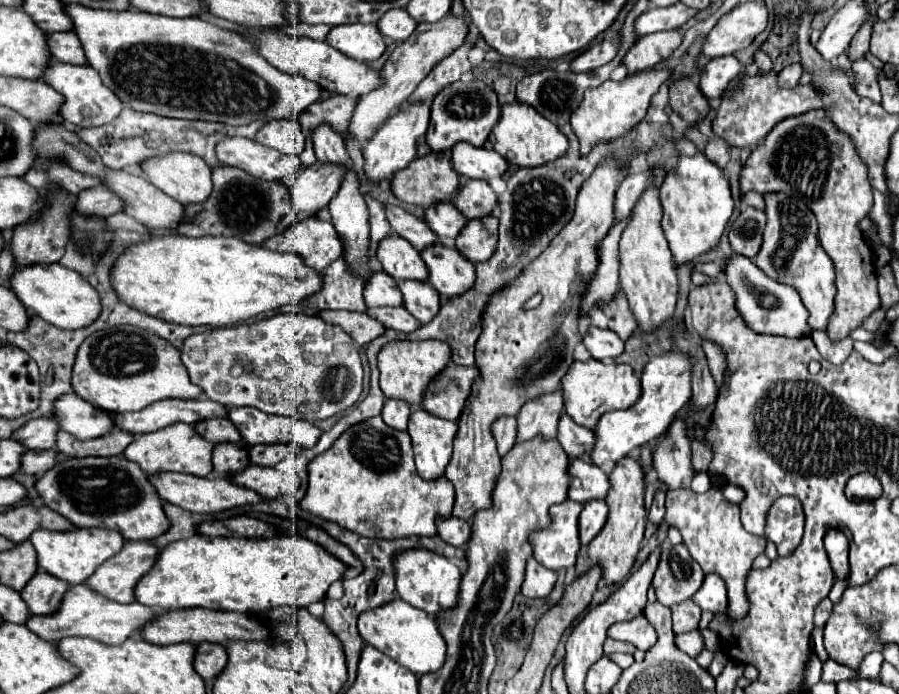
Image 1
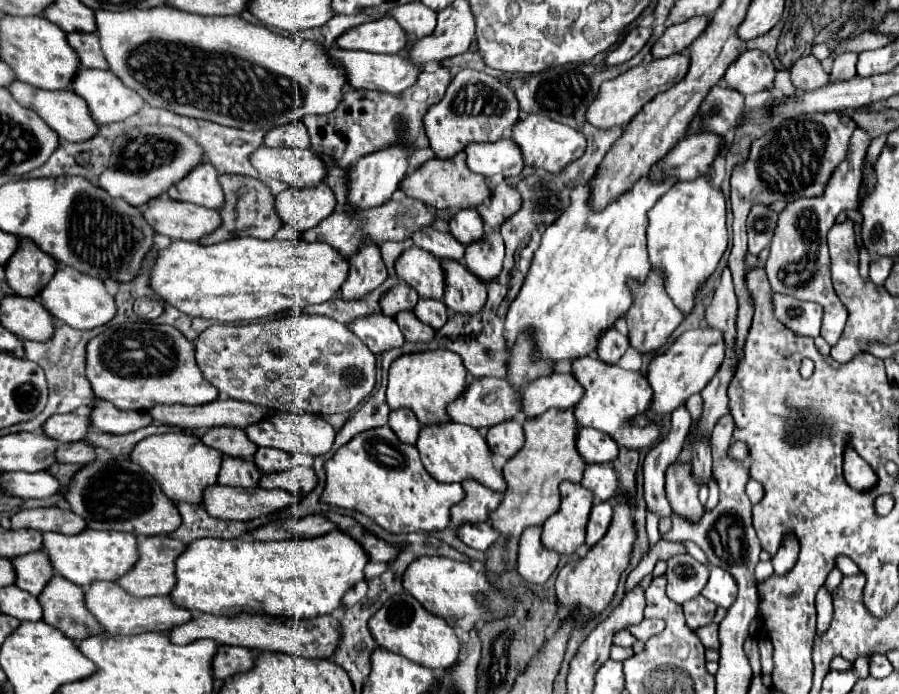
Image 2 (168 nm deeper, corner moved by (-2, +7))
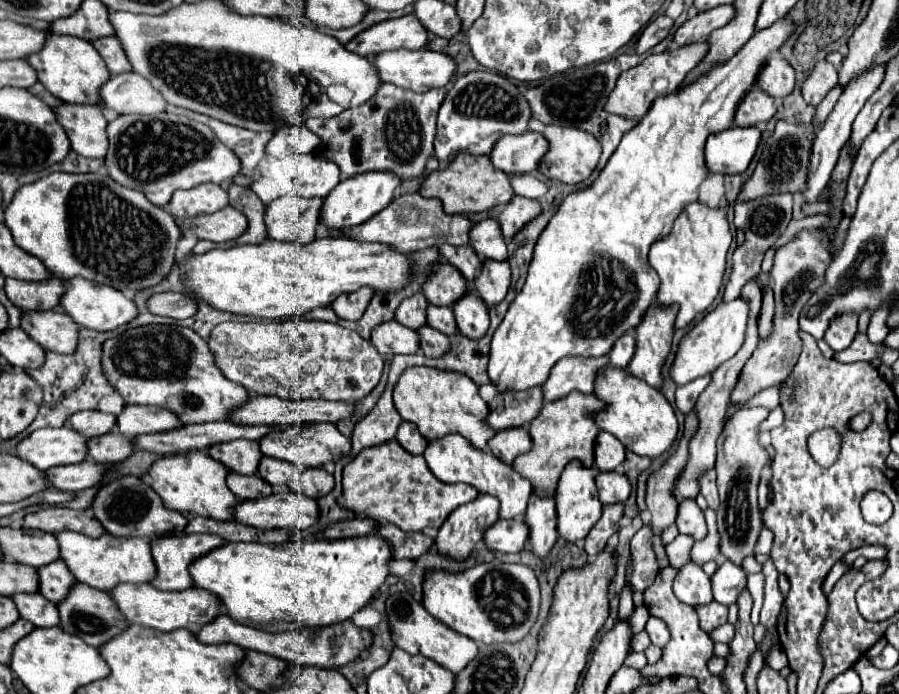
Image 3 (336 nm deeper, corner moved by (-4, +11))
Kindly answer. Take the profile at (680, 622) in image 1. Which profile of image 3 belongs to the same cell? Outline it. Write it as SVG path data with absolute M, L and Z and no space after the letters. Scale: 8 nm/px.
M712 602L708 606L698 606L696 612L700 618L700 628L708 634L728 622L728 606L718 604L718 602Z

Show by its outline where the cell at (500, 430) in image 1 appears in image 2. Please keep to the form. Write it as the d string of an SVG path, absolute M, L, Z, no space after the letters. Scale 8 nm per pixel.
M514 418L514 420L502 422L502 424L490 426L488 434L486 434L486 442L494 454L502 454L504 458L510 458L524 444L522 424Z

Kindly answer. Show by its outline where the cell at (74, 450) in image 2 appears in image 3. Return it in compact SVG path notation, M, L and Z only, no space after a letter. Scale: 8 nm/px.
M104 434L88 440L88 456L96 462L114 464L122 462L134 452L134 440L124 438L122 434Z

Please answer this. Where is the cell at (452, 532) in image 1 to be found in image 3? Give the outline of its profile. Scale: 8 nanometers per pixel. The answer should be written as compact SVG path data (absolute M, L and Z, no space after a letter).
M522 518L498 520L486 530L484 544L494 552L522 552L528 542L530 530Z

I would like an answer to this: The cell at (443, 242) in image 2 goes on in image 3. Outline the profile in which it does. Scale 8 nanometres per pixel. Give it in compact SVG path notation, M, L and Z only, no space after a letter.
M444 244L440 246L440 254L446 262L450 262L452 266L456 266L464 278L468 278L470 282L476 280L476 276L482 270L482 258L474 252L472 246L450 246Z

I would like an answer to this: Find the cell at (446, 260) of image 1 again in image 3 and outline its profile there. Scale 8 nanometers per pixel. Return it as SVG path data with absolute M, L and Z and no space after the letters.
M470 292L468 296L460 298L456 302L456 306L452 306L456 322L458 322L458 330L466 336L466 338L482 338L488 330L488 308L486 304L482 304L482 298L478 298L476 292Z

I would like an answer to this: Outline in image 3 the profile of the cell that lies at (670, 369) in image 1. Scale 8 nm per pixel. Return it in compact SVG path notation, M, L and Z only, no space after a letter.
M736 298L732 302L722 302L718 304L712 312L708 312L680 342L678 346L678 354L676 360L672 364L672 378L678 386L692 382L694 378L702 376L702 374L710 374L714 372L722 362L726 362L728 358L732 358L746 336L746 324L748 324L748 304L746 298Z

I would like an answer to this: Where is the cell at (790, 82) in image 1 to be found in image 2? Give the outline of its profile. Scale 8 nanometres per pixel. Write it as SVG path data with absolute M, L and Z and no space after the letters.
M812 54L794 62L790 68L790 78L798 90L816 90L830 80L828 72L824 72L822 64Z

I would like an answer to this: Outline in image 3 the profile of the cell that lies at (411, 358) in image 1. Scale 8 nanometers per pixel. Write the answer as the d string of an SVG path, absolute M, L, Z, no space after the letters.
M426 366L404 370L394 388L394 406L402 420L416 424L418 432L428 440L438 440L448 434L464 436L474 448L484 450L488 440L496 434L488 420L488 404L480 398L478 386L460 372L442 372Z

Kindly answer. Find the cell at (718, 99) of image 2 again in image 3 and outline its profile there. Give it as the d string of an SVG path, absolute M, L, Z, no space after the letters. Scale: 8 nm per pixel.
M756 88L746 94L736 110L734 126L758 126L768 122L776 114L776 102L764 90Z

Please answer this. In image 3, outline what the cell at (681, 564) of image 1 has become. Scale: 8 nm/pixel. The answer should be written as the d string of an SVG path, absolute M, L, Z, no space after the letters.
M688 562L678 570L678 576L674 580L674 594L690 606L704 606L714 600L710 578L696 562Z

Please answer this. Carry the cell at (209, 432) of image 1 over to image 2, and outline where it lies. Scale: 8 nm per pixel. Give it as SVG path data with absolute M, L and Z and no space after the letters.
M214 426L202 436L202 442L222 454L236 458L252 458L258 448L244 434L244 430L236 430L236 426Z

